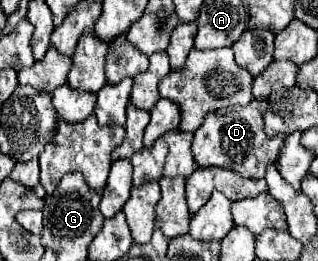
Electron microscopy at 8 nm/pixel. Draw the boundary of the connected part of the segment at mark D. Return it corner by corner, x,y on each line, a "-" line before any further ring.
252,100
248,106
236,106
236,108
226,108
208,114
204,124
194,132
194,142
192,142
192,154
198,166
208,168
208,166
218,166
232,170
240,174
242,178
264,178
266,168
276,162
280,148
284,144
282,138
268,138
264,134
262,126
262,116
268,108
268,102
262,100

